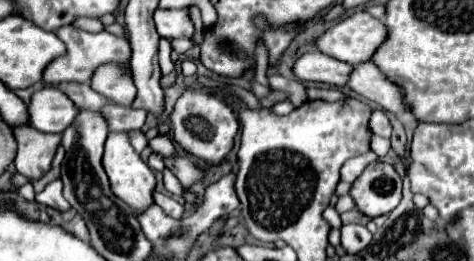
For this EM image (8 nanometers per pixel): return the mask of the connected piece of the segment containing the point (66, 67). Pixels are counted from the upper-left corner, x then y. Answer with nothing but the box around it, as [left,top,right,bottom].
[44,25,130,83]

